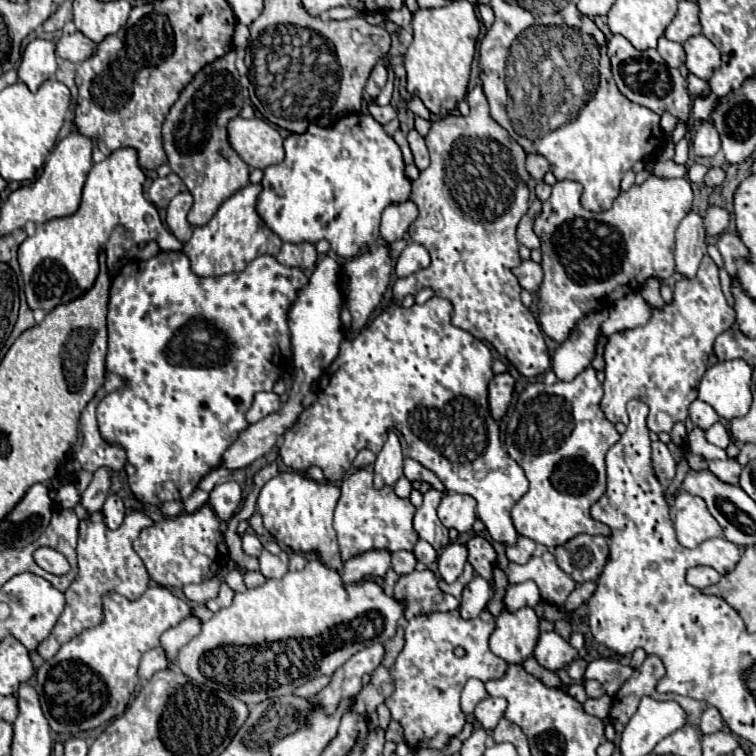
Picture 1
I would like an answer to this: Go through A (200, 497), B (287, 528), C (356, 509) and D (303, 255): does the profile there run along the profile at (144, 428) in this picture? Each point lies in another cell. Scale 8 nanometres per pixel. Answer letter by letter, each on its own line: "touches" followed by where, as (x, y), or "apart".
A: touches (190, 494)
B: apart
C: apart
D: touches (290, 266)

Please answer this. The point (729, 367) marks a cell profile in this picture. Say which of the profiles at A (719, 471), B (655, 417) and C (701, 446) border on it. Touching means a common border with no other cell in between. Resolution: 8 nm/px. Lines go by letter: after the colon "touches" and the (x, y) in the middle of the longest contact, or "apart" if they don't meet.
A: apart
B: touches (700, 381)
C: apart

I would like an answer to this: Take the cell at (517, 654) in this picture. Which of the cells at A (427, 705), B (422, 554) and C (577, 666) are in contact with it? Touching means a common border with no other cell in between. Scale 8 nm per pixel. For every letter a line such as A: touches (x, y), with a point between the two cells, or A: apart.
A: touches (490, 647)
B: apart
C: apart

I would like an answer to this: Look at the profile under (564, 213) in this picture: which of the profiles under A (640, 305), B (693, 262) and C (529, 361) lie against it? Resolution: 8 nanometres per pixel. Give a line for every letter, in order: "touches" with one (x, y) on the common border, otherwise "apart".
A: touches (622, 298)
B: touches (675, 238)
C: touches (541, 328)

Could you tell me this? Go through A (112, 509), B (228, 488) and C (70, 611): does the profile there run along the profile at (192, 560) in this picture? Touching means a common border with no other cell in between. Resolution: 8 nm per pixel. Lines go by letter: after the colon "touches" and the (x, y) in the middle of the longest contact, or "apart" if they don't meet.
A: apart
B: touches (214, 511)
C: touches (138, 554)

